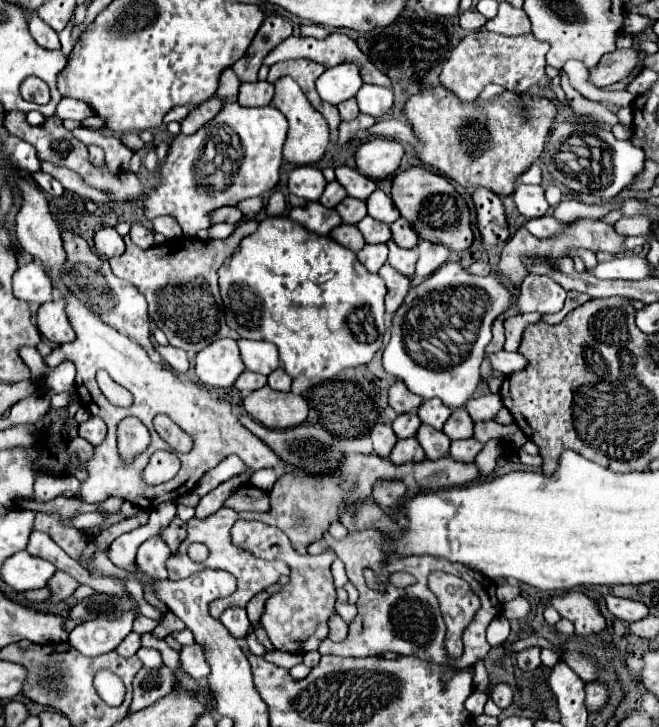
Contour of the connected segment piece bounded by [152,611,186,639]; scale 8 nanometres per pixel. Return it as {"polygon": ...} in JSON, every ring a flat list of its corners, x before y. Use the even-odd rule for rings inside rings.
{"polygon":[[169,611,161,624,158,624,152,631,152,634,159,639,164,639,171,632,183,630,184,628,186,628,186,626,183,621]]}

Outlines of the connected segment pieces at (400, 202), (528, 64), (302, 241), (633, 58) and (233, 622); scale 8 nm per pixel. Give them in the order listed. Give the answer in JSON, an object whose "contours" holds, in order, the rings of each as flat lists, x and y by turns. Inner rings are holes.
{"contours":[[[409,168,405,172,399,172,393,178,391,198,399,208,401,216,411,222,411,228,419,234,421,240,443,244,455,252,463,252,473,244,469,206,461,192,457,192,445,176,435,174,427,168]],[[489,30,473,32,453,48,441,72,441,86,461,100,473,100,473,96,479,96,487,84,501,84,511,92,529,92,535,86,545,88,549,84,549,76,545,74,547,50,549,44,537,40,533,34,501,36]],[[287,216,265,218,251,236,241,240,237,252,219,270,219,286,227,324,237,330,241,338,273,342,279,348,281,366,291,378,317,376,331,380,345,368,369,364,375,352,381,348,381,338,385,332,383,298,387,294,383,278,365,270,355,252,337,244,329,236,317,236,305,230],[247,296,257,300,255,308,245,302,241,302,243,306,239,308,231,304,235,298,245,300]],[[627,48,627,50,615,50,605,54,593,70,589,70,589,82,593,82,597,88,611,86,623,78,629,76,629,72,637,66,639,50]],[[227,608,227,610,221,614,219,620,223,622,223,626,225,626,225,628,231,632,231,636,235,636,235,638,243,638,243,636,247,634,247,630,249,630,249,618,247,618,247,614,245,614,245,608,239,608,239,610]]]}

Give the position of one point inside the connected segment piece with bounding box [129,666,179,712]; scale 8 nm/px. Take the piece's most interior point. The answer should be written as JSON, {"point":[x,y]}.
{"point":[148,686]}

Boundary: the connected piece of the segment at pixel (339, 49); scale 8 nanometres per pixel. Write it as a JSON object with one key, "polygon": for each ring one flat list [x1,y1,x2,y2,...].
{"polygon":[[333,32,329,34,327,38,323,40,317,40,317,38,305,38,305,36,289,36,287,40,283,40,275,50,271,50,265,58,265,64,267,66,273,66,277,62,283,62,283,60,297,60,297,58,307,58,307,60,313,60,317,64,323,64,325,68,331,68,331,66,337,66,337,64,343,64,343,62,355,62,359,64,359,72,361,72,361,78,363,82,367,84,379,84,379,86,391,86,391,80,373,66,373,62,359,50,359,46,345,34,341,32]]}

